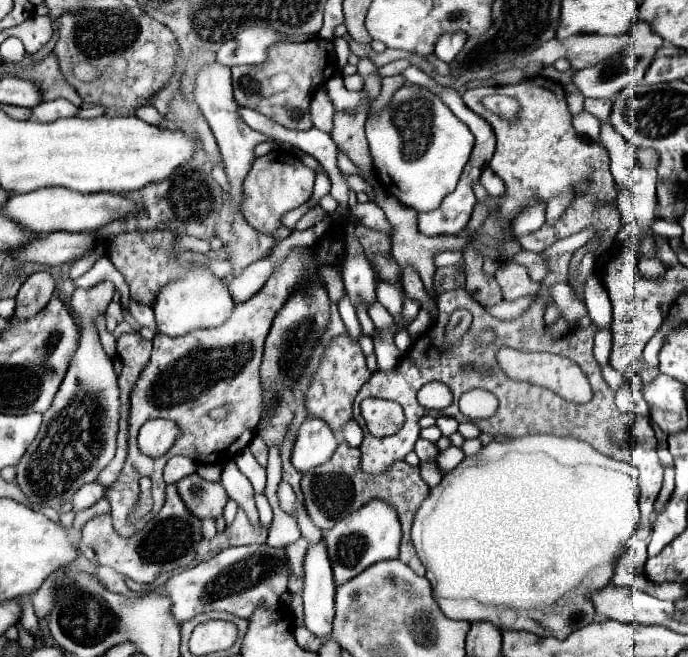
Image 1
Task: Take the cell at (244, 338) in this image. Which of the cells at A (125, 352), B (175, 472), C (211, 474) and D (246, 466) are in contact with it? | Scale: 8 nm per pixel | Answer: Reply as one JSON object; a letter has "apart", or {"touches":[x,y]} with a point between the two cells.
{"A":{"touches":[138,377]},"B":{"touches":[172,457]},"C":{"touches":[209,463]},"D":{"touches":[239,451]}}

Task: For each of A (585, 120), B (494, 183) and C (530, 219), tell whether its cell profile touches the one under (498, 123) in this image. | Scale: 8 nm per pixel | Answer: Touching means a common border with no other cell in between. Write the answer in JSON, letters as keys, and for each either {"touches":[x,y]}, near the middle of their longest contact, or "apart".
{"A":{"touches":[580,134]},"B":{"touches":[500,179]},"C":{"touches":[525,209]}}

